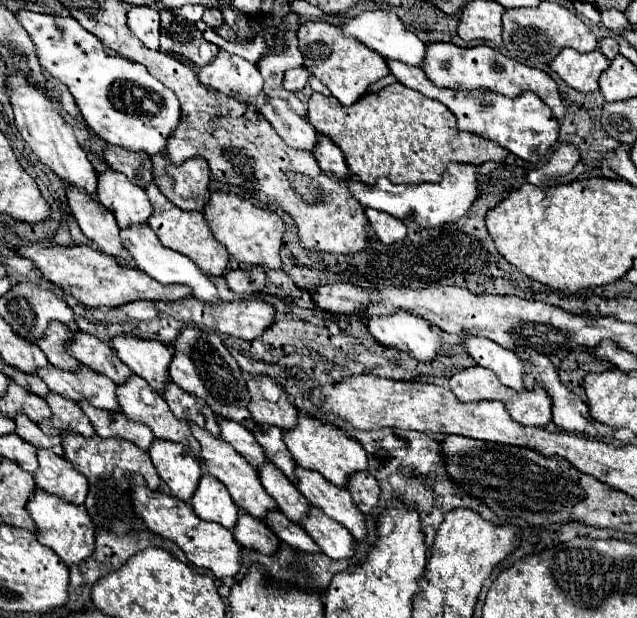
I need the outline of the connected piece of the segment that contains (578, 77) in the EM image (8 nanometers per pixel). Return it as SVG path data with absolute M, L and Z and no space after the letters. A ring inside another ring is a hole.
M563 48L549 66L567 86L589 94L599 90L597 78L609 68L609 60L599 50L581 54L573 48Z

